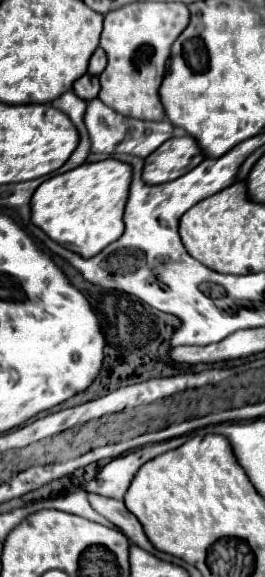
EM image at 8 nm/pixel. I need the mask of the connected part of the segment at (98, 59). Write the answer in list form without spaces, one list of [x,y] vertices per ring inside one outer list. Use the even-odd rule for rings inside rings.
[[[99,47],[99,49],[95,49],[95,55],[91,57],[91,61],[89,61],[89,75],[101,75],[103,73],[103,69],[105,69],[105,65],[107,65],[107,55],[105,55],[105,51]]]

